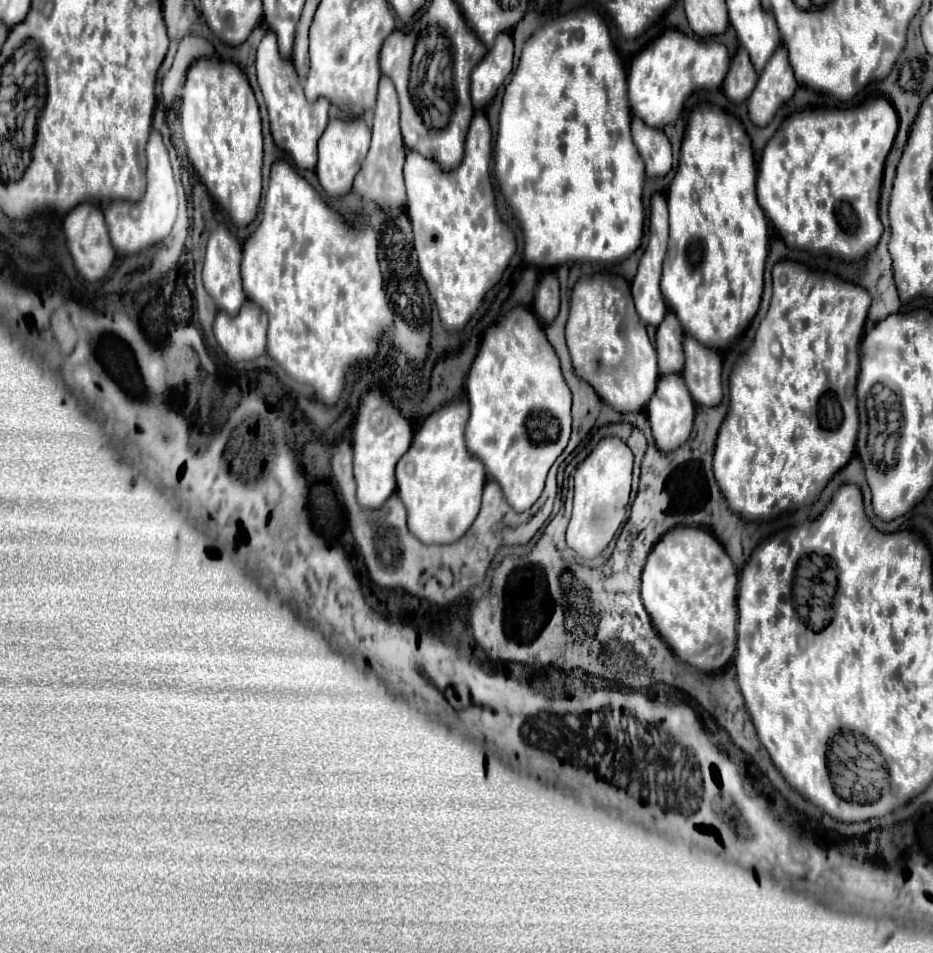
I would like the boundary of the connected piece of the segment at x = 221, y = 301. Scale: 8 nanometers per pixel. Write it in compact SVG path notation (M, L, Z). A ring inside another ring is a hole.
M220 224L208 240L206 246L206 258L204 258L204 270L202 270L202 280L204 280L204 288L206 292L212 296L212 300L216 302L218 310L236 316L240 312L240 306L246 300L246 294L242 292L242 278L240 278L240 260L242 260L242 244L236 240L234 234L230 234L230 230Z

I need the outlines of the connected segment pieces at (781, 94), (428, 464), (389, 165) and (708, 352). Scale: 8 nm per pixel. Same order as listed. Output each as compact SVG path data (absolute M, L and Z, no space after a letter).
M778 48L766 64L758 84L748 100L748 116L756 126L768 126L778 108L794 96L798 82L794 80L794 72L788 64L786 48Z
M458 400L450 402L438 412L430 414L414 434L410 450L402 456L402 460L396 466L396 480L398 480L398 496L402 498L406 512L408 512L408 530L424 544L452 544L464 536L464 532L472 526L472 522L478 516L480 510L480 496L486 482L486 472L482 468L482 462L470 452L466 452L466 416L468 416L468 404Z
M382 76L380 86L378 86L378 102L374 108L370 150L368 150L368 156L366 156L360 172L354 178L354 186L352 186L354 194L358 194L362 200L368 200L376 206L394 206L394 208L406 206L406 190L404 190L404 178L402 178L406 146L402 144L398 116L400 116L400 108L398 108L396 88L388 76Z
M692 336L684 338L686 368L682 378L698 406L714 408L722 400L722 360L712 348L702 348Z

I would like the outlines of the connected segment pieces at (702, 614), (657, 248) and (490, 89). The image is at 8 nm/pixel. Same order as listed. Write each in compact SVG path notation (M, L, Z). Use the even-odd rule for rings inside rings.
M674 528L652 548L642 572L642 602L660 638L698 670L720 670L736 648L736 568L722 544L702 528Z
M654 194L652 196L652 208L650 208L650 242L648 242L648 248L646 248L644 256L640 258L638 272L636 272L634 280L632 280L632 298L634 298L634 304L636 304L636 312L640 314L644 324L650 324L650 326L658 326L664 320L666 312L668 312L660 292L662 262L664 262L664 256L666 256L666 246L668 246L668 208L666 208L666 198L662 194Z
M502 32L498 40L494 42L494 48L482 58L478 68L474 68L472 76L472 104L476 112L484 112L486 106L496 96L498 88L504 84L506 76L512 72L512 38L508 32Z

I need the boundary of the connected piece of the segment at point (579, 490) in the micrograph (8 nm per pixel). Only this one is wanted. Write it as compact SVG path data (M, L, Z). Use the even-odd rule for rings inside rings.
M604 438L590 456L576 468L572 518L566 530L566 544L582 558L596 558L614 538L626 516L632 480L632 452L620 438Z

